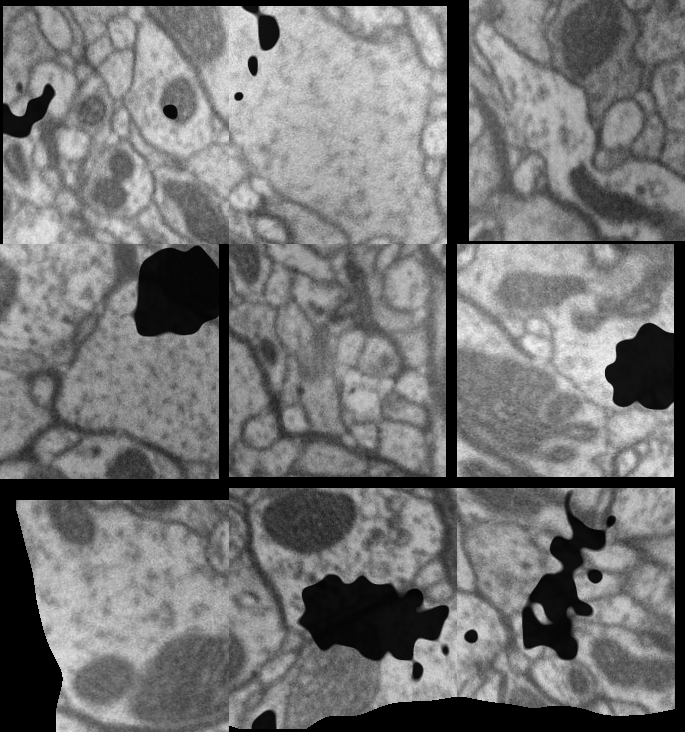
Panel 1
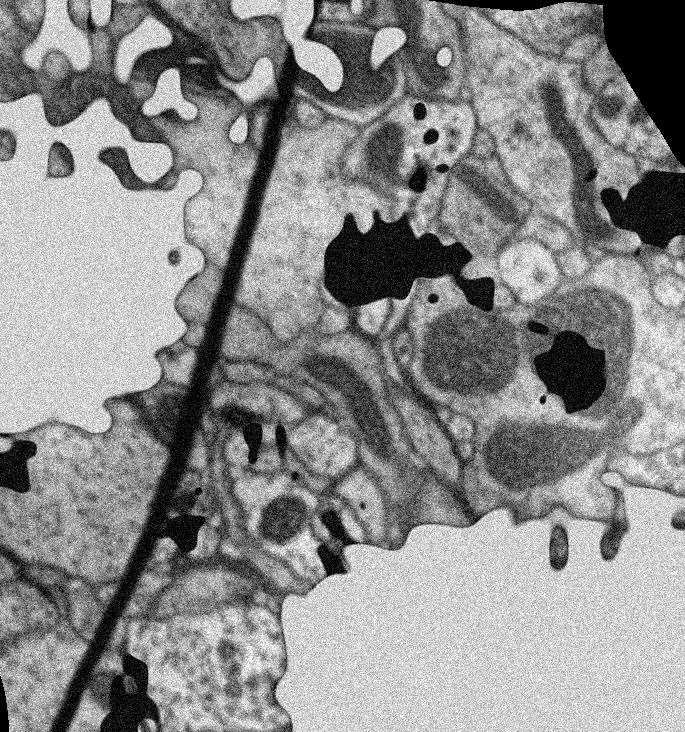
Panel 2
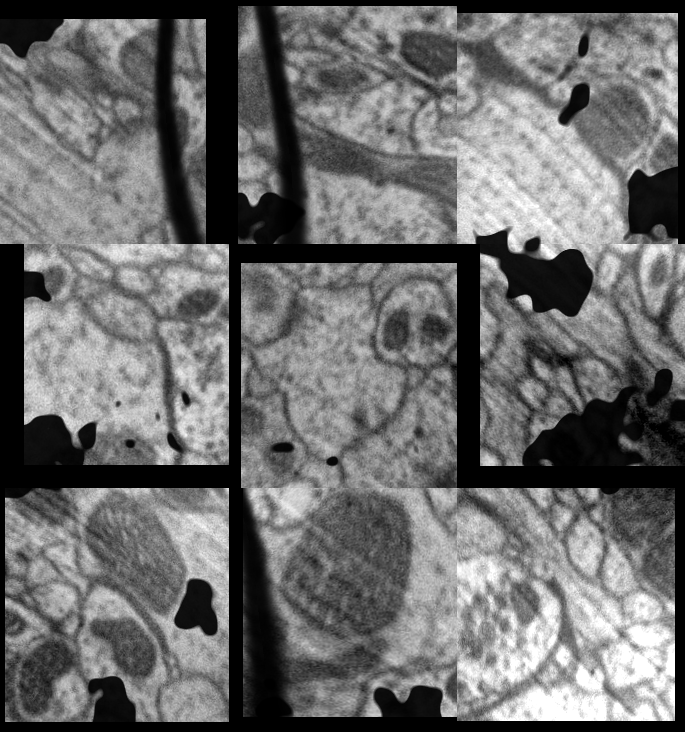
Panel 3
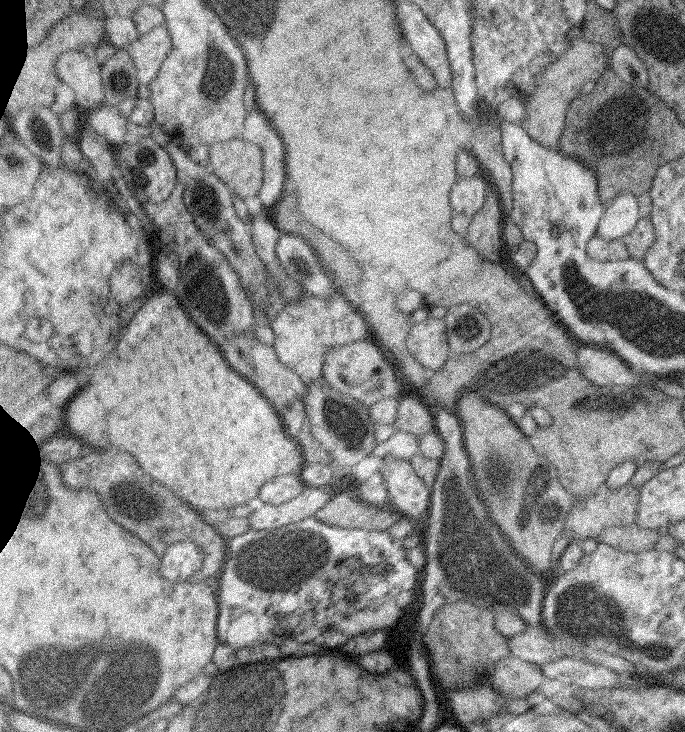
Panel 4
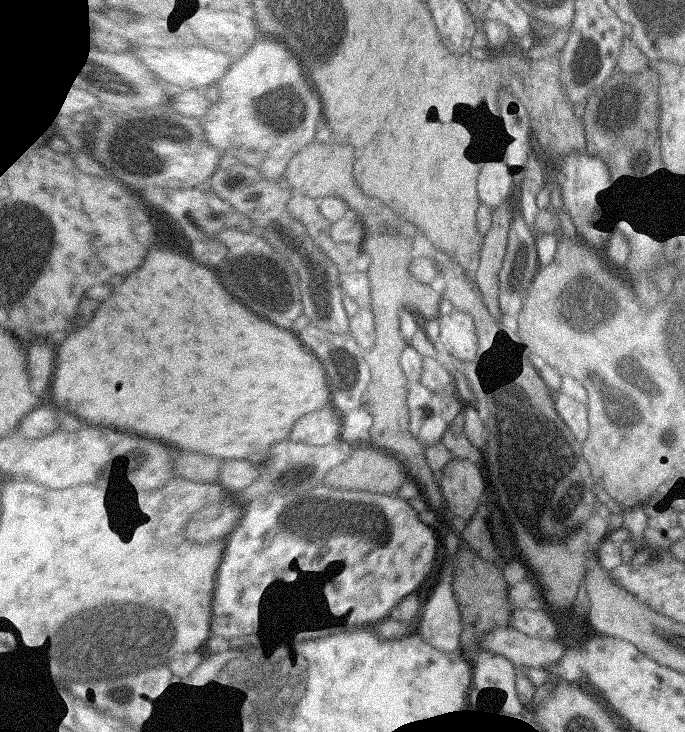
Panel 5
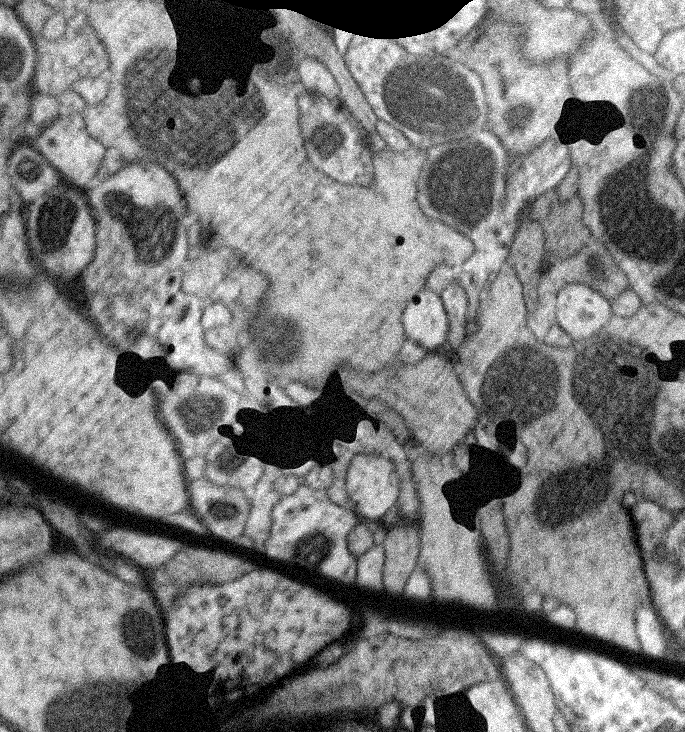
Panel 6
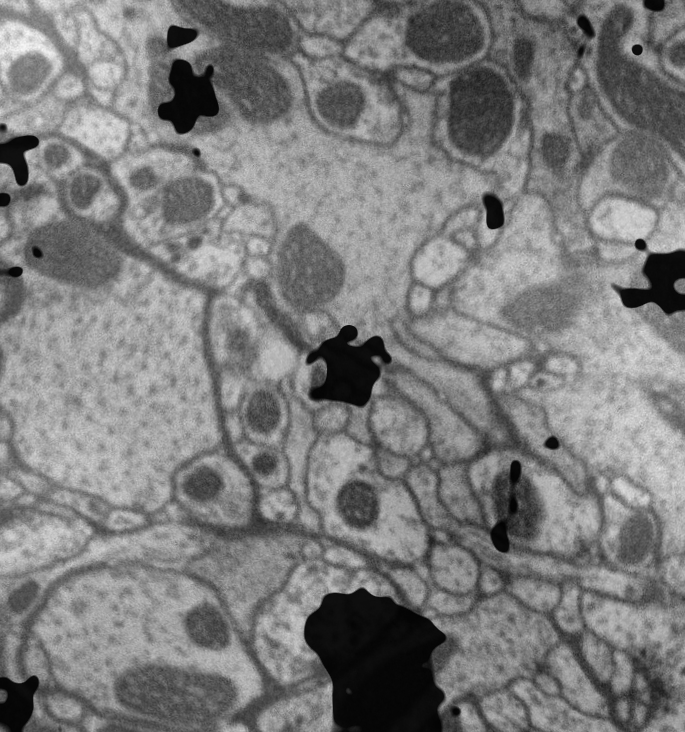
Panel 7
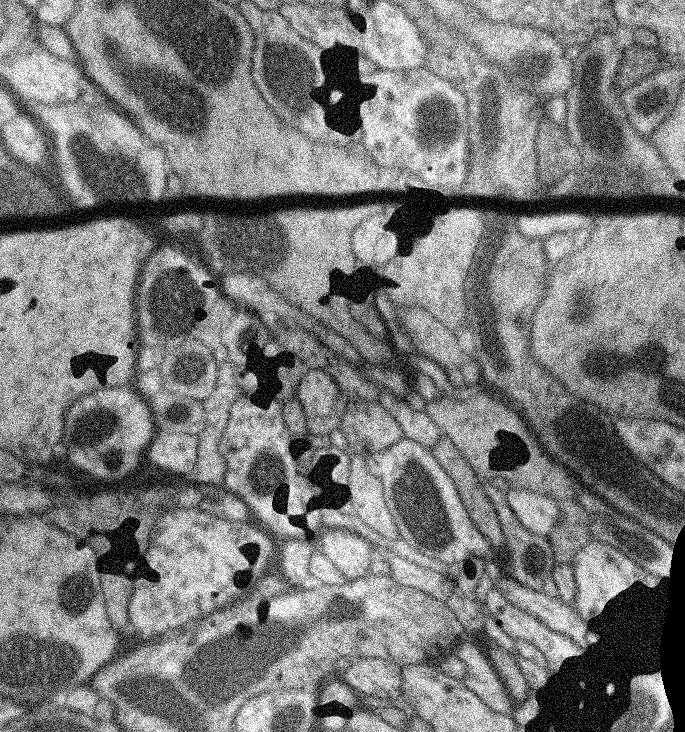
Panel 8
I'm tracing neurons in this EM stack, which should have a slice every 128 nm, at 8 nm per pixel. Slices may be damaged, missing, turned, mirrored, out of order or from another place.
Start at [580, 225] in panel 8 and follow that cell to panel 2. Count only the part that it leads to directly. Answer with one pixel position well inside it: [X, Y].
[529, 269]

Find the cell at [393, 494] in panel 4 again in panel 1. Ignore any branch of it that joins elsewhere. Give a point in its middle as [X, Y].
[402, 445]

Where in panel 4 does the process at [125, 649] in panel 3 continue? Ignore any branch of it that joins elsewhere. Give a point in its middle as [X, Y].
[200, 95]

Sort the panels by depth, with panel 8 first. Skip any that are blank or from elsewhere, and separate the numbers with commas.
8, 7, 6, 2, 3, 5, 1, 4

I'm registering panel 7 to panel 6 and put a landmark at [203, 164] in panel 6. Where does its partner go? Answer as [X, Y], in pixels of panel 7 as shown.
[221, 132]

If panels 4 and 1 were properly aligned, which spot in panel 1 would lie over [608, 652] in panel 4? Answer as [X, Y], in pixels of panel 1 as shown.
[656, 558]

